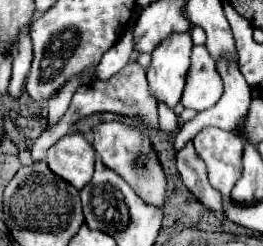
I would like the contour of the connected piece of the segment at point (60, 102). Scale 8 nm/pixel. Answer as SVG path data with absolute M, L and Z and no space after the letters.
M68 81L66 89L62 89L62 93L58 93L58 97L52 97L48 101L48 127L56 125L62 119L64 111L70 105L70 97L74 95L74 89L78 89L78 85L82 85L82 83L84 81Z

